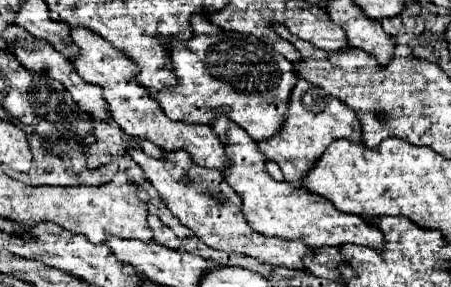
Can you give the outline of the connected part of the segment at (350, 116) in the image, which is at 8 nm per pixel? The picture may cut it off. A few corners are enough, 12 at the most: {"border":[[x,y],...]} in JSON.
{"border":[[299,80],[281,132],[259,150],[291,186],[339,138],[363,144],[357,114]]}

